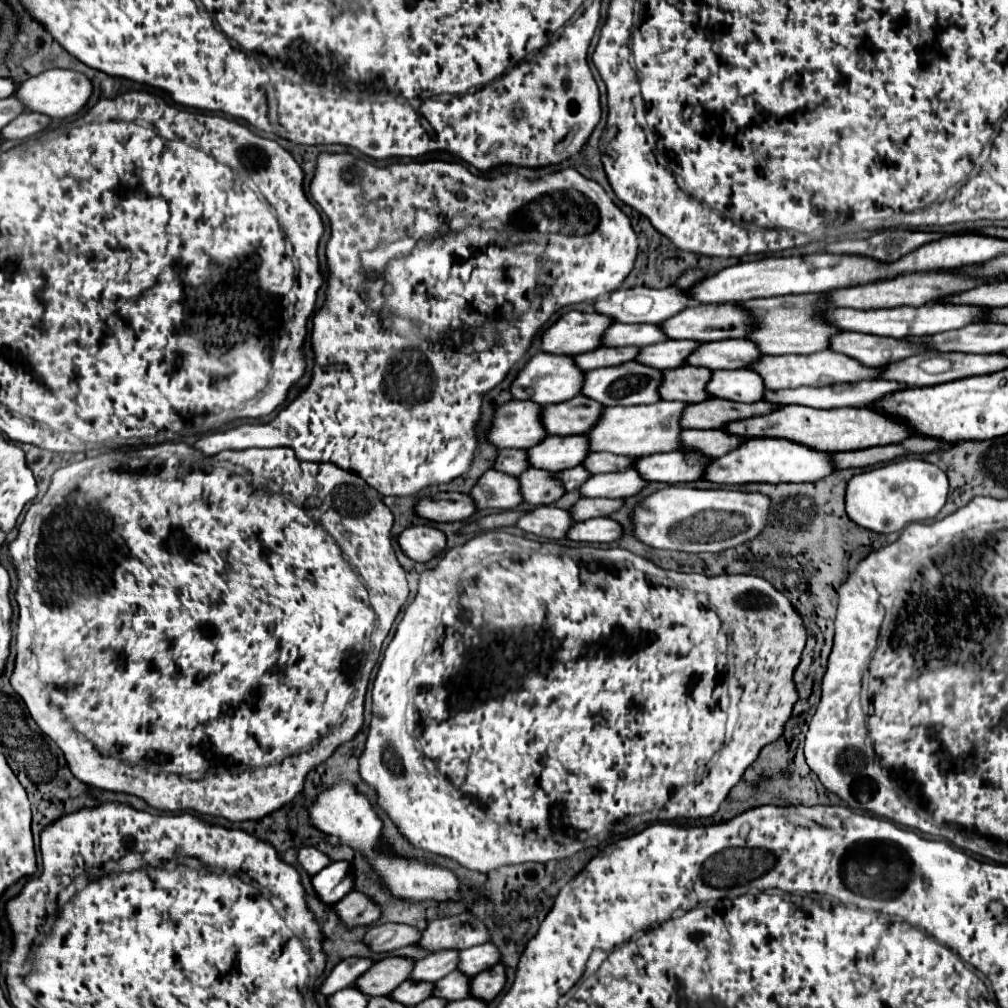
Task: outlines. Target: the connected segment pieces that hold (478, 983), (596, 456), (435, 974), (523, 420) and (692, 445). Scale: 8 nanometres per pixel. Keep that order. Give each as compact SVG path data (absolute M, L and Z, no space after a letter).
M498 963L478 975L474 975L470 987L472 987L472 995L492 1001L506 985L506 967L504 963Z
M590 453L590 459L586 459L584 467L590 473L612 473L634 467L634 459L628 455L614 455L614 453Z
M438 951L438 953L430 953L428 957L416 961L410 979L436 983L438 979L446 977L450 971L454 971L458 967L458 959L460 959L460 951Z
M510 401L502 405L488 433L488 439L498 449L530 449L544 437L548 437L548 431L542 423L542 405L534 401Z
M684 429L682 431L682 443L684 451L702 451L710 457L722 457L728 451L734 451L748 439L740 435L732 435L724 429Z

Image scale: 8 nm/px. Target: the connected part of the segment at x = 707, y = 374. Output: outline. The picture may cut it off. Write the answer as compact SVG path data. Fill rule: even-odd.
M676 367L666 371L666 383L662 383L662 399L684 401L684 403L702 403L710 399L706 385L712 377L712 371L706 367Z

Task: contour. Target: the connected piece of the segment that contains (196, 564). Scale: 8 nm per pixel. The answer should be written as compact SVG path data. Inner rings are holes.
M178 441L178 443L146 445L140 449L120 449L120 451L102 453L98 457L90 457L90 459L60 467L52 475L52 485L46 491L44 499L36 501L26 511L24 523L20 525L20 531L18 531L18 537L10 545L12 565L14 565L16 575L18 575L16 601L18 601L18 609L20 609L20 617L16 623L16 661L14 661L14 671L10 675L10 683L12 683L14 691L22 697L22 701L26 703L26 707L28 707L32 719L38 723L38 727L62 749L70 771L80 781L84 781L92 787L98 787L98 789L138 795L138 797L146 799L156 809L166 809L166 811L194 809L198 813L226 817L230 821L262 819L262 817L274 813L276 809L288 805L304 789L306 775L312 769L316 769L320 763L328 761L334 755L332 751L336 751L338 745L352 741L354 735L358 735L362 725L364 725L364 704L370 675L379 660L383 642L392 628L392 623L408 599L406 571L400 565L400 561L396 557L396 549L392 547L392 539L390 539L392 521L394 521L392 511L384 505L382 497L372 487L368 487L368 497L366 497L366 481L360 475L344 471L344 469L336 467L334 463L300 461L300 459L296 459L294 451L290 451L290 447L222 451L214 457L206 457L204 453L194 449L192 445ZM352 667L364 667L364 671L352 673Z

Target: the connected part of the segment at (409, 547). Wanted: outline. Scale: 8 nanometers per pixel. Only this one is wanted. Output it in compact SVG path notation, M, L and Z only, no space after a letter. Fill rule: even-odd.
M412 525L398 539L402 551L414 561L430 561L446 549L446 533L430 525Z

